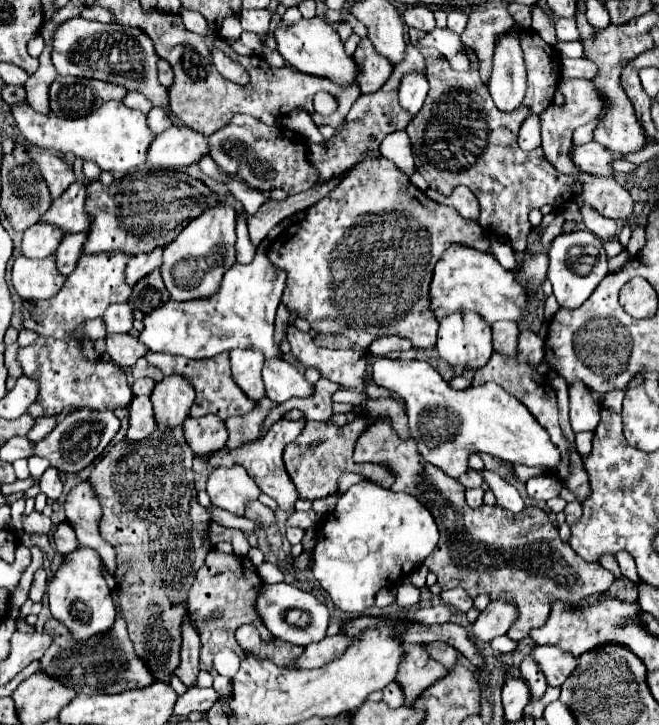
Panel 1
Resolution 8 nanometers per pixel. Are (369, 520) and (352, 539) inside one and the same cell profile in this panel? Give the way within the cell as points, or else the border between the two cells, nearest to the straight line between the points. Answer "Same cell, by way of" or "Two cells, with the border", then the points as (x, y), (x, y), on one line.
Same cell, by way of (357, 527)

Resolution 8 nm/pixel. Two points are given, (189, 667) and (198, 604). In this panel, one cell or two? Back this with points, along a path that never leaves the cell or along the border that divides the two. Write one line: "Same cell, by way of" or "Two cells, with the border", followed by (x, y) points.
Two cells, with the border (187, 615), (201, 640), (200, 670)

